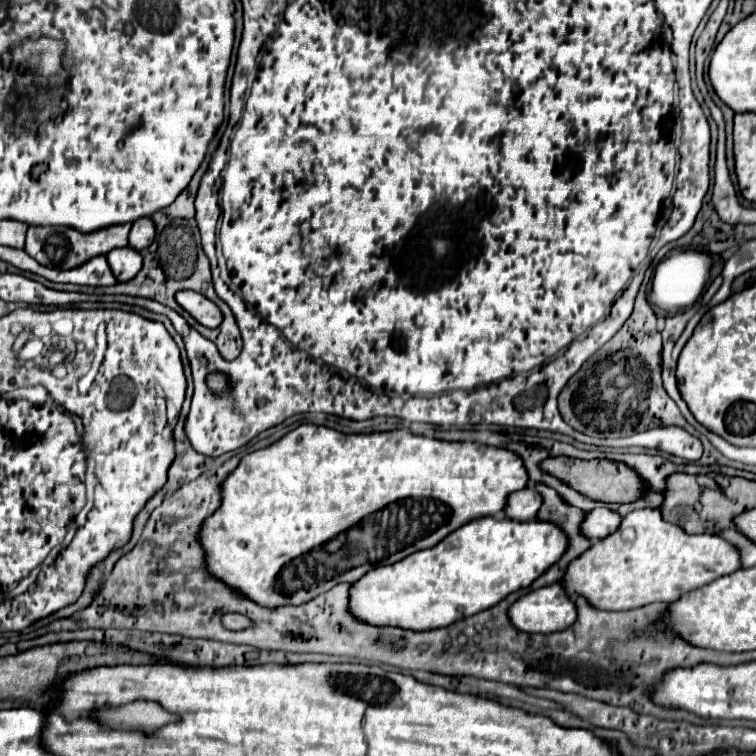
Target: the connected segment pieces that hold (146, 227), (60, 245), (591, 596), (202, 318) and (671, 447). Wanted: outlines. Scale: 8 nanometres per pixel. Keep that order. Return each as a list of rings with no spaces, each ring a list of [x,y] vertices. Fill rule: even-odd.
[[[150,217],[134,221],[132,223],[132,231],[130,231],[130,245],[136,251],[142,251],[152,243],[154,235],[156,235],[156,227],[154,227],[154,221]]]
[[[48,225],[48,227],[28,227],[26,233],[26,253],[34,257],[40,265],[54,267],[54,269],[72,269],[82,265],[84,261],[96,257],[96,255],[106,255],[110,249],[124,247],[128,245],[128,225],[112,225],[110,229],[98,229],[96,233],[76,233],[76,229],[68,227],[58,227],[58,225]]]
[[[636,509],[622,519],[616,533],[596,541],[570,563],[564,589],[568,595],[584,595],[598,609],[626,611],[654,601],[674,603],[684,593],[738,569],[742,569],[742,557],[730,541],[716,535],[690,535],[680,525],[664,521],[660,509]]]
[[[180,291],[176,293],[176,301],[182,309],[186,309],[198,323],[202,323],[204,327],[218,327],[222,323],[222,313],[220,309],[206,299],[202,293],[196,291]]]
[[[654,427],[650,431],[638,433],[634,437],[636,447],[646,449],[660,449],[670,455],[682,457],[686,461],[698,461],[702,457],[702,443],[698,437],[690,435],[680,427]]]

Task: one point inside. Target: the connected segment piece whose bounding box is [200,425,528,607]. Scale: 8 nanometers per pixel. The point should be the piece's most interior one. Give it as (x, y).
(283, 502)

